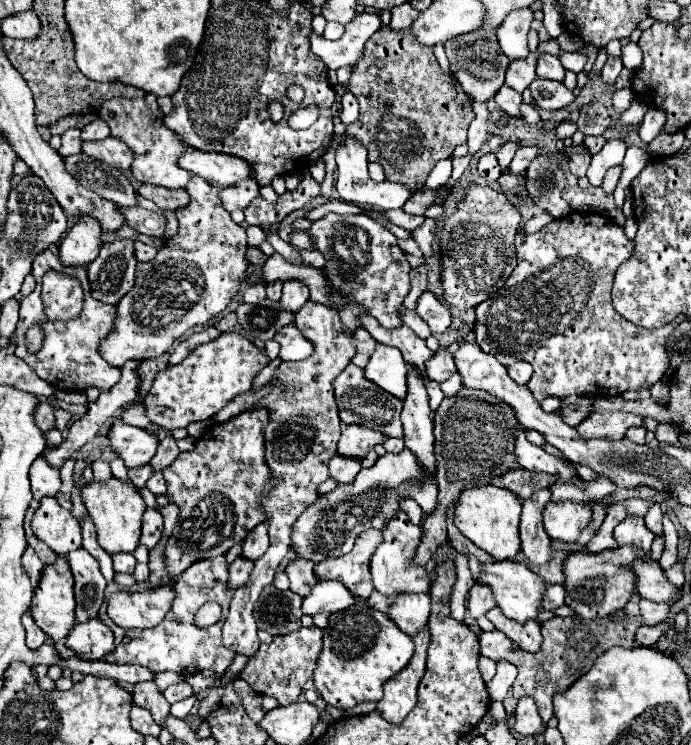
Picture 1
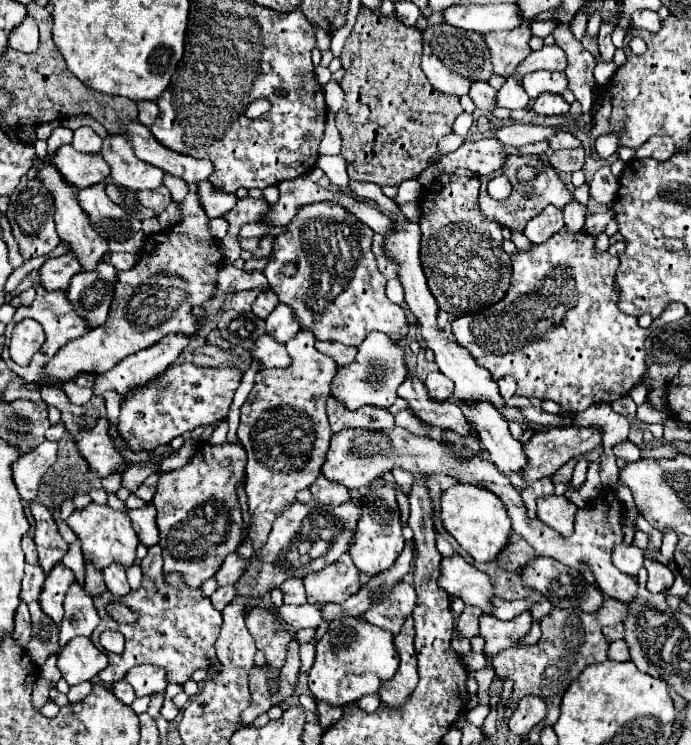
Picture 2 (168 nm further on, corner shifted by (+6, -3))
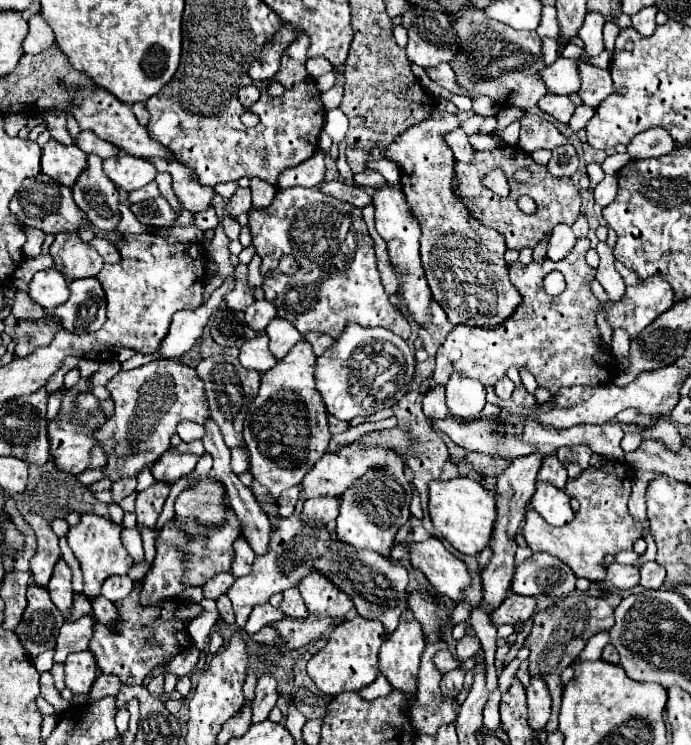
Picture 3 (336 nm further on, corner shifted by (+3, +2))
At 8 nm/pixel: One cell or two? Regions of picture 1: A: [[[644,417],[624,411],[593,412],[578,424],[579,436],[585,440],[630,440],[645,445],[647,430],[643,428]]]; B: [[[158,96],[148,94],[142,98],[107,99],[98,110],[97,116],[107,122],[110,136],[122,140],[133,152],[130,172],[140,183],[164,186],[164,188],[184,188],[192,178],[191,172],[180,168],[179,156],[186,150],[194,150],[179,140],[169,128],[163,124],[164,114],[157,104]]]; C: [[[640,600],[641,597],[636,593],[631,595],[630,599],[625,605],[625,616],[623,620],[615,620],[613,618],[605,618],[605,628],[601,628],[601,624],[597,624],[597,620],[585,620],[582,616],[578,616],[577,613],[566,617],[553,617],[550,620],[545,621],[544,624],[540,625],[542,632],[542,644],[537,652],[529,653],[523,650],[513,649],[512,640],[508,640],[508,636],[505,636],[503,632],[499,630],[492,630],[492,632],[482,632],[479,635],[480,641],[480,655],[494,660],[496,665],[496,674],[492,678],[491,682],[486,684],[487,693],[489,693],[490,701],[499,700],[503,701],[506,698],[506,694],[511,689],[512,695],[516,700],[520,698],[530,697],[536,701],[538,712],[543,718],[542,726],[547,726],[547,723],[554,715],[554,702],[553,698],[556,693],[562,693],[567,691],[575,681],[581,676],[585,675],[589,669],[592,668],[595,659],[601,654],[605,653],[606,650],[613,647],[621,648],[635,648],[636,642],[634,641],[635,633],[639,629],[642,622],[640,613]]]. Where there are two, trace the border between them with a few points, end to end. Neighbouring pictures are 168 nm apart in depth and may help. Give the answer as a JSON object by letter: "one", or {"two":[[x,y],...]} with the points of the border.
{"A":{"two":[[642,425],[630,427],[623,434],[624,437]]},"B":"one","C":{"two":[[496,662],[499,659],[506,659],[516,668],[517,674],[512,681],[511,688]]}}

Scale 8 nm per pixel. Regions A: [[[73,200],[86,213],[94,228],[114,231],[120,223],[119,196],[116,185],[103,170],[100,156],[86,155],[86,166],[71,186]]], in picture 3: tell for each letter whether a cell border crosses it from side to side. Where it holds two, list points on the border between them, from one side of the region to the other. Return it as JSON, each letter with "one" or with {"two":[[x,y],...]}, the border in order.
{"A":"one"}

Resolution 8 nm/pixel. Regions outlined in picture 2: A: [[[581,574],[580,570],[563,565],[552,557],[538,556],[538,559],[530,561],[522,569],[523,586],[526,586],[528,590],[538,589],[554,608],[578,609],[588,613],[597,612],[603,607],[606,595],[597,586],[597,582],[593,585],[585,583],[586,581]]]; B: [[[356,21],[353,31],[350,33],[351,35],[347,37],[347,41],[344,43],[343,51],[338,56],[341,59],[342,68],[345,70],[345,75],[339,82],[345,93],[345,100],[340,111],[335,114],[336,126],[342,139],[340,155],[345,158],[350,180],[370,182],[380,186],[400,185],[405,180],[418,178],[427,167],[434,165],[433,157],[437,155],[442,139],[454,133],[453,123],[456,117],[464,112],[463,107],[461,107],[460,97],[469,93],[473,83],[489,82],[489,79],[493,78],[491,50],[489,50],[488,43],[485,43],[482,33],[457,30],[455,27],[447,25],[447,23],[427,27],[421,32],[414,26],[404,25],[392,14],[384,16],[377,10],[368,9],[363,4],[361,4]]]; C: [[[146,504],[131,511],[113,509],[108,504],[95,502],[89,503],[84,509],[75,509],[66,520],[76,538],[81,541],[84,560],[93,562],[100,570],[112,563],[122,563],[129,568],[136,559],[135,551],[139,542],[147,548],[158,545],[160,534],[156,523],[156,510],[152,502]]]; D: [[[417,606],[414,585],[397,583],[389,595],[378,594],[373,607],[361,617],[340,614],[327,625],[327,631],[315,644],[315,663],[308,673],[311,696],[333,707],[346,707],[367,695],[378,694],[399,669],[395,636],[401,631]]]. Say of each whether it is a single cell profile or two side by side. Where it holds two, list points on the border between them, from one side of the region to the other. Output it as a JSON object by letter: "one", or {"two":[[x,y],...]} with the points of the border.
{"A":"one","B":{"two":[[422,32],[420,66],[426,79],[438,90],[459,97]]},"C":{"two":[[129,511],[131,526],[137,535],[138,542]]},"D":{"two":[[362,617],[376,626],[388,630],[394,636]]}}

